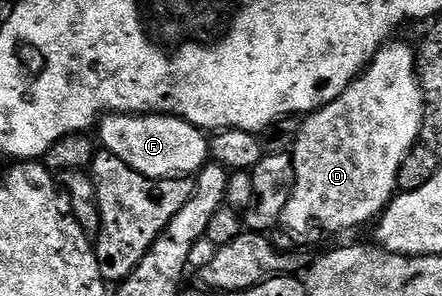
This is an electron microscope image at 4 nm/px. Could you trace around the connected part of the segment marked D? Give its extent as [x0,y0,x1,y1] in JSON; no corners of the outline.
[280,42,426,232]

